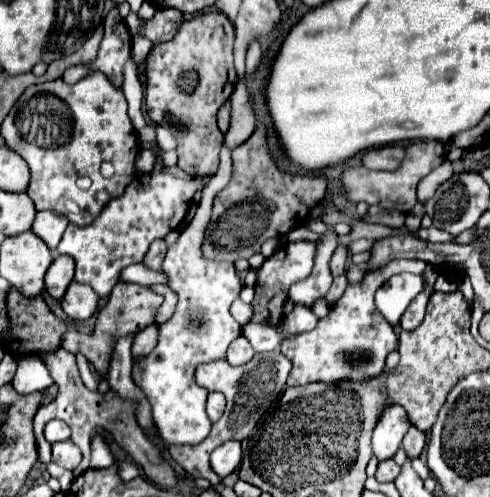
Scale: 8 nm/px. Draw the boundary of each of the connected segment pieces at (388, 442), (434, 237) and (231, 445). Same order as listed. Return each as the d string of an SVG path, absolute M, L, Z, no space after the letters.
M388 404L374 426L372 454L378 460L392 458L400 448L400 442L408 428L410 428L410 420L406 416L406 410L398 404Z
M420 228L420 230L418 230L418 236L420 236L422 240L430 240L430 242L450 242L450 240L452 240L446 232L434 230L434 228L428 228L428 230Z
M228 440L228 442L220 444L212 452L212 458L210 458L214 472L220 478L234 472L240 466L240 460L242 460L242 448L240 448L240 442L236 442L236 440Z

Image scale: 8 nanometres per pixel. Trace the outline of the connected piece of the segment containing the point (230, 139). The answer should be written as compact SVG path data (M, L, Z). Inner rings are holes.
M238 82L230 102L232 102L232 118L230 118L230 128L226 132L226 144L230 148L236 148L238 144L246 142L256 128L254 98L246 90L246 86Z

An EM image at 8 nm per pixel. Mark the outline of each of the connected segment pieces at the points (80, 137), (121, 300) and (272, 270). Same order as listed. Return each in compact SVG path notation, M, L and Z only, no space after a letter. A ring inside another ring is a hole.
M90 74L86 78L82 78L76 84L66 84L62 78L56 78L52 82L44 82L40 86L34 86L34 90L38 92L26 92L24 100L26 102L18 102L16 108L10 110L10 114L6 116L4 124L2 124L2 136L6 140L6 146L14 152L18 152L30 166L30 184L26 194L34 200L36 210L54 210L60 214L70 216L70 212L66 210L66 202L68 200L75 202L79 207L79 214L72 214L74 220L70 220L72 224L78 226L88 226L102 210L102 202L108 202L120 194L124 194L128 182L132 182L132 178L136 176L134 172L134 160L140 152L140 144L138 144L138 134L128 118L128 104L126 98L122 94L122 90L114 88L108 78L104 74ZM102 162L112 162L116 168L116 174L112 178L104 178L100 174L100 164ZM88 176L92 180L88 190L78 188L78 178Z
M118 282L108 298L108 304L100 310L98 320L96 320L96 330L92 336L80 334L80 332L68 332L62 340L62 348L76 354L82 352L92 364L94 368L100 372L100 376L106 376L108 372L108 362L110 362L110 352L114 348L114 340L120 336L128 336L134 332L144 330L146 326L154 324L154 316L158 306L162 304L162 296L156 294L154 290L146 288L146 286L136 286L136 284L128 284L128 282Z
M298 240L298 242L290 242L284 244L278 252L274 252L262 266L258 272L258 282L256 282L256 298L252 302L254 306L254 318L252 322L262 322L262 324L278 324L282 320L282 304L288 298L288 288L298 282L304 280L314 264L314 254L316 254L316 244L314 242L306 242L306 240Z

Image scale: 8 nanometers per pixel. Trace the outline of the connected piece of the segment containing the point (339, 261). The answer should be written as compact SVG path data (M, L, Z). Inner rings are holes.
M338 246L332 260L330 260L330 270L332 276L340 276L346 272L346 264L348 264L348 248L346 246Z

